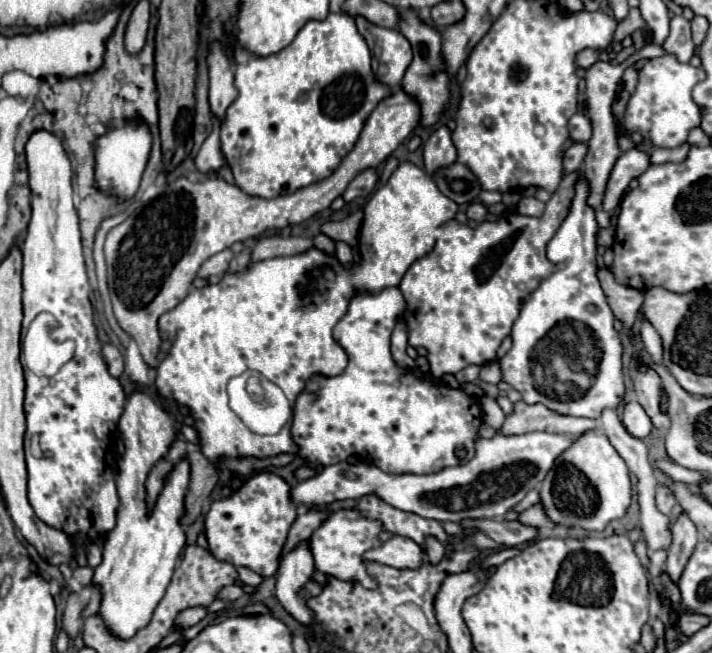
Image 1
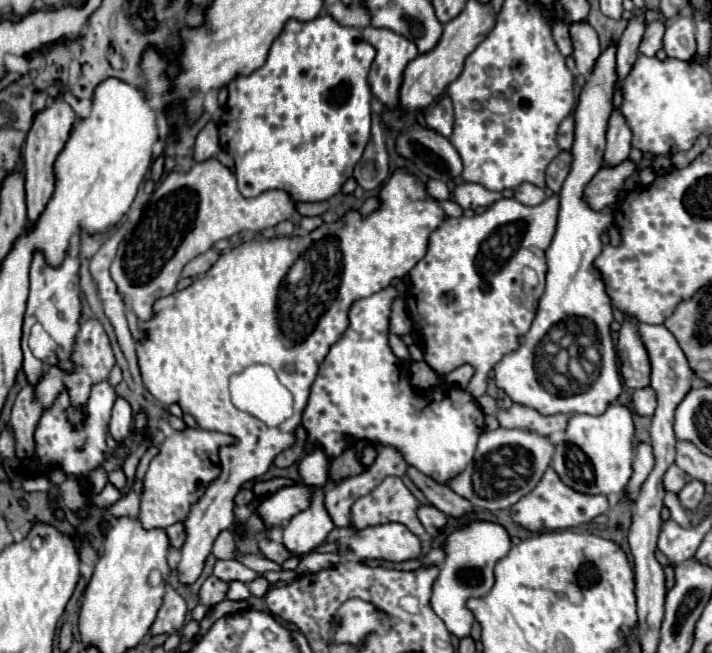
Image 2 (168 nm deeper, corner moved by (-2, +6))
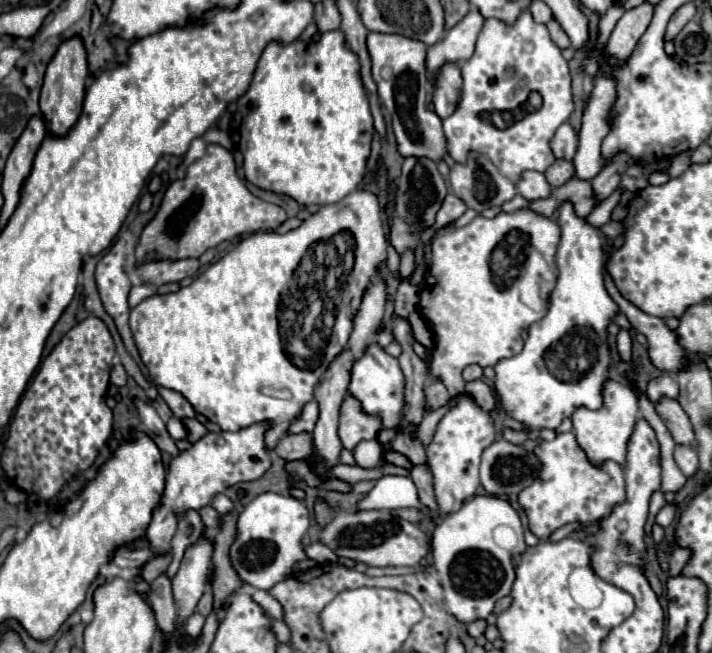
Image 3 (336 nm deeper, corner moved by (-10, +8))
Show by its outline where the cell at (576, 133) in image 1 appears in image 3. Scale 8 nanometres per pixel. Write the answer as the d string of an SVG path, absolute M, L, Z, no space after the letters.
M563 122L563 124L557 128L555 136L551 138L551 150L553 150L553 154L555 154L557 158L563 158L563 160L567 160L567 162L573 160L573 156L575 156L575 152L577 152L577 134L575 134L575 130L571 128L569 122Z

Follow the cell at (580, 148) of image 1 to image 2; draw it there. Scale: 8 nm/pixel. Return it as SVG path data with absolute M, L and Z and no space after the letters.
M561 152L547 168L547 186L553 190L553 192L559 192L569 170L571 170L571 162L573 162L573 156L571 152Z

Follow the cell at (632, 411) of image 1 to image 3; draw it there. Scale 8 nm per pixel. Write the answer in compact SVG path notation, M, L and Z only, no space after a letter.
M659 376L655 380L651 380L647 384L647 396L651 402L657 402L659 398L667 396L667 398L677 398L679 390L677 390L677 382L671 376Z

